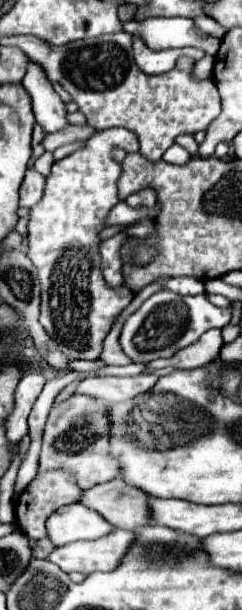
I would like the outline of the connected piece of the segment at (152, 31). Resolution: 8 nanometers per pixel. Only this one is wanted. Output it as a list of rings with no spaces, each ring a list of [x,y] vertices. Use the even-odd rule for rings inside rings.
[[[148,17],[144,21],[128,21],[124,23],[124,31],[140,37],[146,43],[146,47],[150,47],[152,51],[162,51],[162,49],[172,49],[172,47],[198,47],[206,51],[206,55],[216,55],[220,47],[220,39],[200,33],[194,27],[192,19],[188,17]]]

